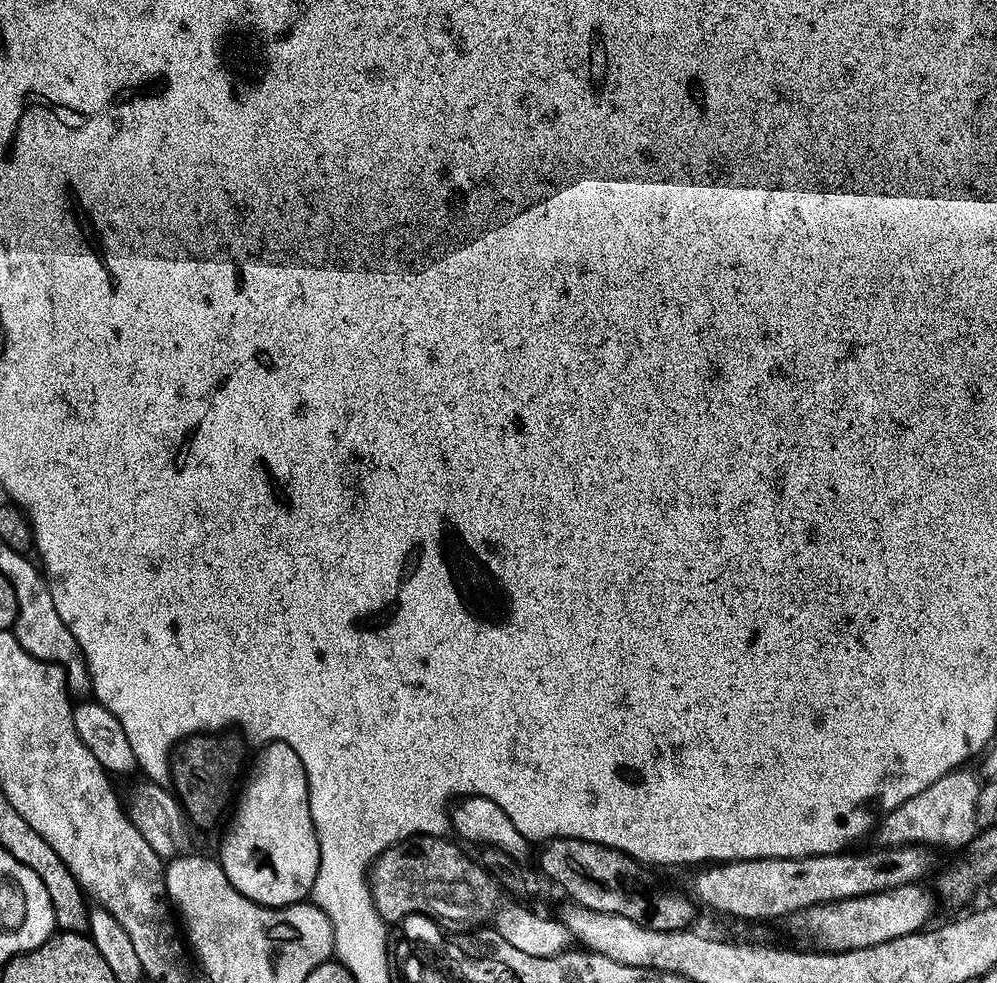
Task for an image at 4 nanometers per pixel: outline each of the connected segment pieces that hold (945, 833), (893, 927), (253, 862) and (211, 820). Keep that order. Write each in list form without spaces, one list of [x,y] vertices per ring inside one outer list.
[[[961,766],[947,772],[938,782],[926,786],[922,794],[914,794],[914,798],[906,798],[902,806],[887,812],[878,824],[879,843],[884,846],[903,846],[920,844],[937,848],[958,848],[971,844],[976,837],[978,825],[978,794],[981,777],[971,772],[971,767]]]
[[[917,882],[891,888],[885,892],[875,892],[865,896],[855,896],[838,900],[835,904],[816,904],[805,908],[795,917],[796,924],[813,940],[817,949],[826,952],[849,952],[855,948],[869,948],[899,936],[908,936],[921,931],[932,916],[931,891],[924,889],[923,883]]]
[[[270,740],[261,748],[264,749],[257,754],[248,781],[246,776],[239,789],[238,799],[231,813],[232,821],[224,832],[218,859],[226,878],[230,878],[232,885],[246,898],[268,908],[284,908],[287,904],[298,904],[309,899],[320,865],[320,847],[314,822],[310,818],[308,783],[306,770],[302,770],[302,758],[298,758],[298,754],[294,754],[294,750],[290,750],[286,742]]]
[[[197,734],[181,740],[172,750],[170,784],[185,817],[195,827],[196,824],[200,828],[214,827],[219,822],[220,815],[229,811],[230,801],[237,791],[241,779],[240,767],[244,764],[245,741],[239,735],[228,735],[232,734]]]

